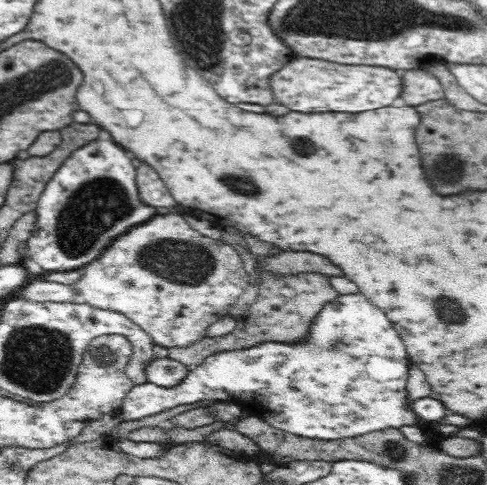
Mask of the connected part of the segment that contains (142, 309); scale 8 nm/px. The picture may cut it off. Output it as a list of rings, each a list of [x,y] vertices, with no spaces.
[[[156,214],[151,220],[132,227],[125,234],[118,236],[112,241],[110,246],[105,248],[103,254],[97,260],[84,266],[82,272],[82,277],[78,278],[75,284],[72,285],[76,301],[88,304],[94,308],[122,313],[124,316],[128,317],[133,324],[142,328],[143,332],[146,332],[152,337],[154,345],[164,346],[164,348],[168,349],[174,347],[189,347],[203,340],[206,337],[208,328],[210,328],[212,324],[217,323],[222,317],[230,315],[230,308],[232,308],[233,304],[236,304],[238,297],[242,296],[244,289],[249,286],[248,274],[246,274],[243,261],[237,254],[237,251],[227,243],[224,243],[222,239],[218,241],[212,240],[194,231],[188,225],[188,222],[184,220],[184,214]]]

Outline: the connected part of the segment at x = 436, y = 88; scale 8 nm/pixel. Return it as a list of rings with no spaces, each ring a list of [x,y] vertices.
[[[412,69],[400,72],[400,96],[398,104],[416,106],[445,98],[443,86],[428,69]]]

